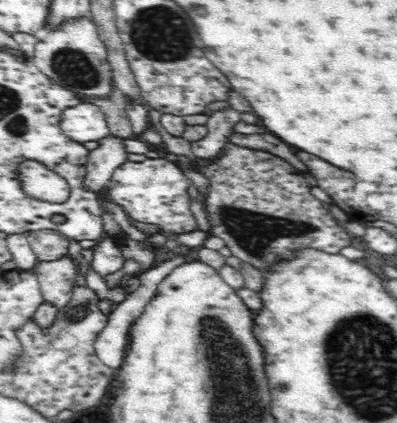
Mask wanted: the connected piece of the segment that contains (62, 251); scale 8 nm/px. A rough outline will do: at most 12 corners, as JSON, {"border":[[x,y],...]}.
{"border":[[41,229],[25,235],[38,261],[68,254],[69,239]]}

